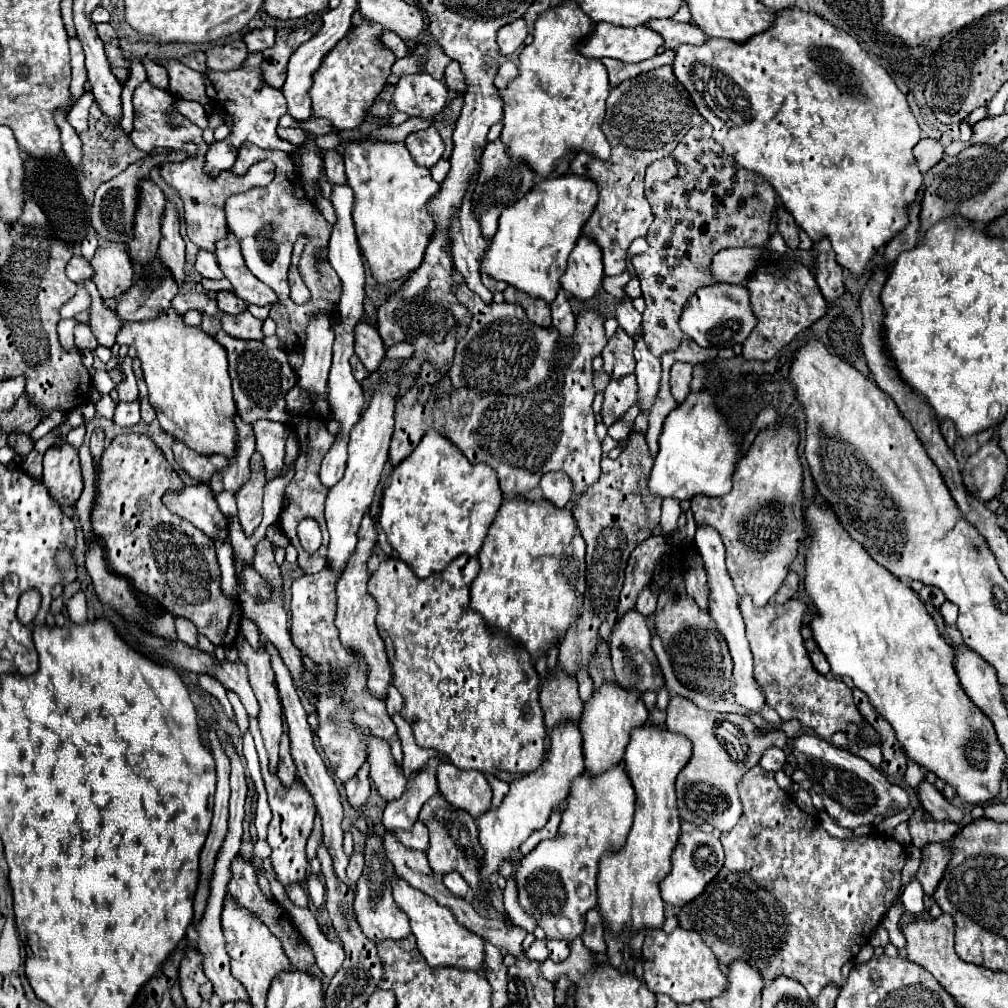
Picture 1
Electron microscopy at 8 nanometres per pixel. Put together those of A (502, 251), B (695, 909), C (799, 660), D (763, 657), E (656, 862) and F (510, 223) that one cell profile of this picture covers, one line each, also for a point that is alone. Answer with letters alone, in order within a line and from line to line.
A F
B
C D
E

